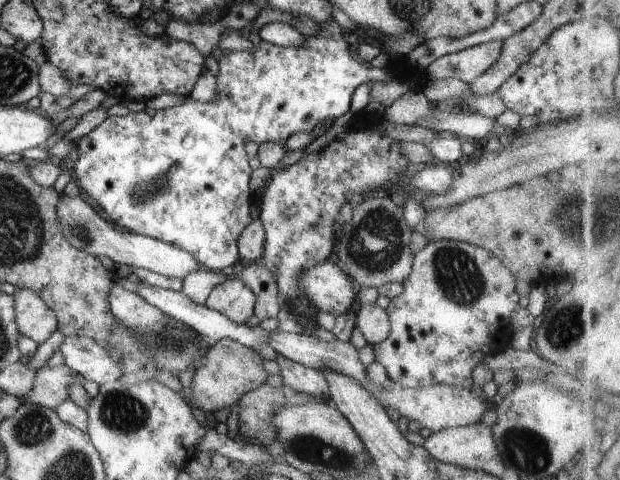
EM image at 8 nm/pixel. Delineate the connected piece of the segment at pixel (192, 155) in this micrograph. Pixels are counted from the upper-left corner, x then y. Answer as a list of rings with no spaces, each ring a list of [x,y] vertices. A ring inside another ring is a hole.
[[[333,17],[331,20],[318,25],[318,29],[318,35],[313,37],[304,36],[303,42],[297,46],[280,47],[261,40],[261,42],[253,44],[253,47],[249,50],[223,50],[222,56],[217,60],[219,67],[216,75],[216,97],[212,101],[203,103],[190,100],[171,108],[159,106],[156,114],[152,115],[152,117],[148,116],[145,111],[129,112],[126,116],[108,116],[98,127],[76,140],[78,160],[69,163],[68,170],[76,173],[78,187],[82,187],[82,191],[86,191],[98,203],[100,209],[108,215],[106,218],[116,227],[178,246],[180,249],[195,256],[196,261],[206,270],[224,271],[226,267],[232,268],[240,258],[237,239],[244,231],[244,228],[250,225],[253,220],[250,217],[250,185],[248,185],[253,170],[248,165],[250,157],[247,156],[246,150],[244,150],[244,143],[248,143],[248,141],[254,141],[258,145],[264,142],[285,143],[293,133],[310,132],[322,120],[328,118],[336,119],[342,117],[344,113],[348,113],[352,94],[362,83],[385,82],[394,78],[392,73],[386,68],[374,68],[369,64],[356,61],[352,57],[352,53],[350,53],[350,47],[344,40],[343,29]]]

